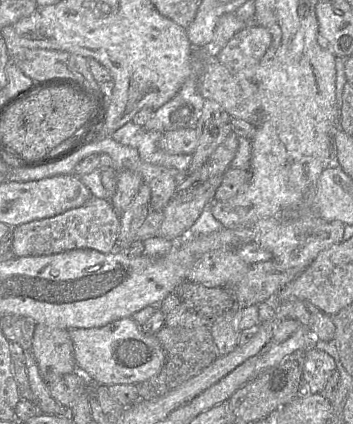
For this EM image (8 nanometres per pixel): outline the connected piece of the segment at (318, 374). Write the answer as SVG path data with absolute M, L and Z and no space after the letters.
M309 348L303 354L303 391L319 394L329 377L336 371L334 359L317 348Z

